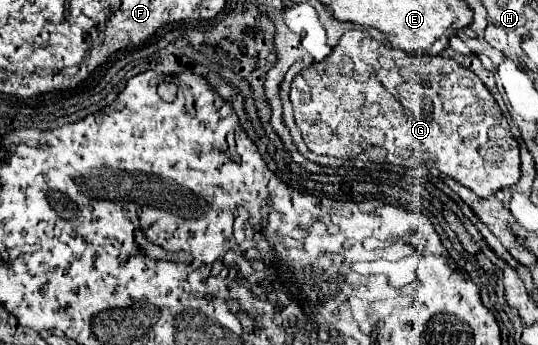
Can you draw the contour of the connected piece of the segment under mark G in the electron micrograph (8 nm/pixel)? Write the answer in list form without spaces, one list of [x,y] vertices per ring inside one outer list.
[[[347,30],[339,44],[333,48],[331,56],[327,56],[323,62],[315,62],[309,68],[301,70],[295,80],[291,82],[291,90],[289,90],[289,98],[293,104],[293,116],[297,122],[297,128],[301,132],[303,142],[307,144],[307,148],[315,154],[323,154],[323,156],[335,156],[341,160],[363,160],[363,162],[385,162],[385,164],[397,164],[397,166],[405,166],[405,168],[435,168],[441,174],[457,180],[459,184],[463,184],[465,188],[473,190],[477,196],[487,198],[503,188],[511,188],[517,184],[519,180],[519,146],[517,140],[511,136],[507,118],[501,114],[493,94],[485,88],[485,84],[467,68],[463,68],[461,64],[457,64],[453,58],[445,58],[445,56],[421,56],[421,54],[407,54],[401,50],[395,50],[391,46],[385,46],[377,40],[373,40],[365,30]]]

